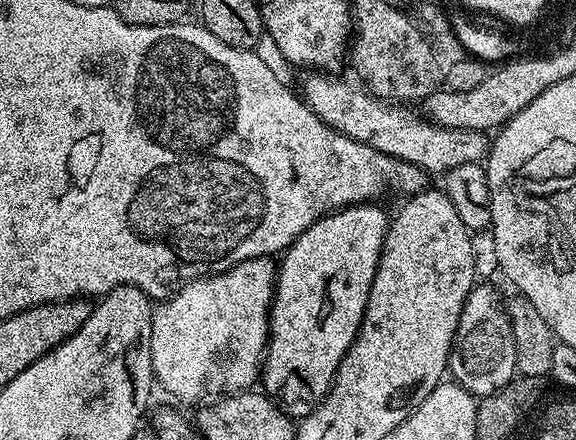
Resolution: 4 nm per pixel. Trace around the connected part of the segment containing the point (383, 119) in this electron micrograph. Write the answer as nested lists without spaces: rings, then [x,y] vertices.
[[[308,73],[308,75],[304,79],[304,91],[302,90],[302,98],[305,103],[308,104],[308,108],[317,115],[318,118],[322,120],[323,123],[327,125],[327,127],[332,127],[336,131],[339,131],[340,134],[345,135],[346,137],[350,137],[354,141],[358,141],[359,143],[365,143],[366,145],[370,145],[374,149],[378,149],[382,153],[386,153],[390,157],[394,157],[395,159],[402,159],[407,163],[412,163],[416,167],[421,167],[425,173],[429,176],[436,175],[436,177],[442,177],[447,173],[450,169],[454,169],[458,165],[462,165],[463,163],[478,163],[483,164],[485,160],[488,158],[488,151],[491,147],[491,136],[485,131],[463,131],[462,129],[450,129],[449,127],[440,127],[438,124],[432,122],[431,119],[427,117],[421,117],[419,114],[411,115],[411,110],[405,109],[403,106],[397,105],[391,101],[385,101],[382,99],[377,99],[375,95],[369,93],[367,90],[361,89],[359,86],[351,87],[348,83],[343,83],[342,80],[336,79],[340,77],[333,77],[328,73]]]

